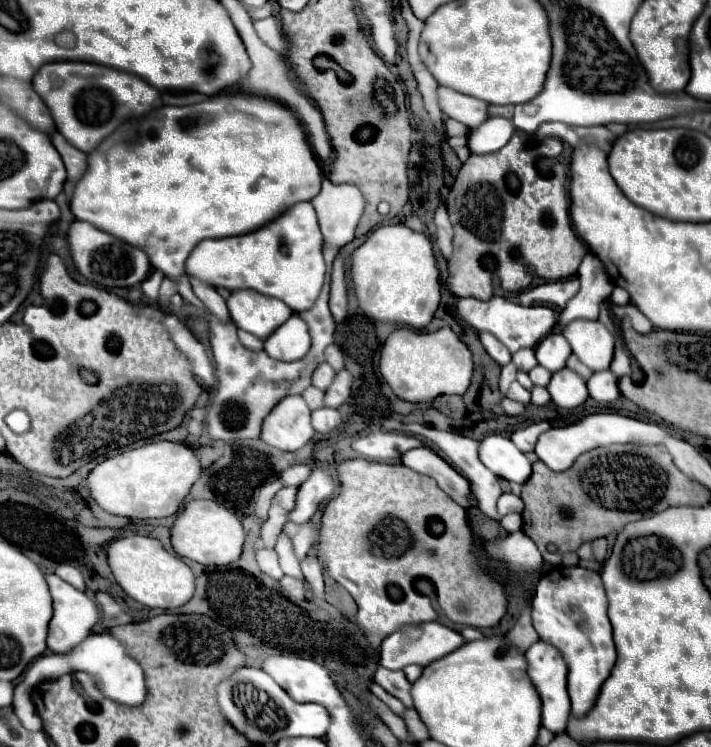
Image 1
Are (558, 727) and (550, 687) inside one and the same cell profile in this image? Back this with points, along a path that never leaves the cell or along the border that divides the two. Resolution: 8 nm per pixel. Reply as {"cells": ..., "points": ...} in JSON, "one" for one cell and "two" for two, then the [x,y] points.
{"cells":"one","points":[[560,704]]}

